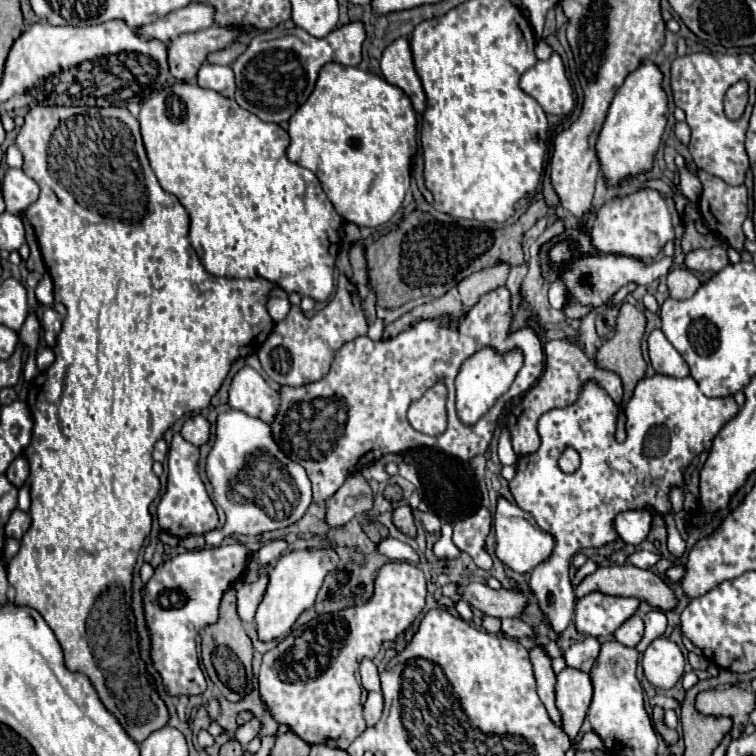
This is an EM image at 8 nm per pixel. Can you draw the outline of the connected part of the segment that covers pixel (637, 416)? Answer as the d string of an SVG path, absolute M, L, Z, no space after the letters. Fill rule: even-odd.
M654 375L654 377L644 377L630 399L630 405L626 405L624 415L626 415L626 441L618 443L615 439L616 421L619 408L612 401L612 397L596 383L588 381L584 383L580 397L576 399L574 405L562 407L562 409L552 409L546 411L538 419L538 435L540 435L540 447L534 453L520 455L516 463L516 475L510 481L510 491L516 499L516 505L524 511L528 511L536 523L548 531L556 545L552 555L540 563L528 581L528 587L534 595L534 599L540 603L544 613L550 619L550 625L562 633L568 623L574 617L574 603L572 603L572 585L570 585L570 565L572 557L580 549L590 549L590 547L604 547L608 543L618 541L618 533L614 529L614 519L616 515L624 511L642 511L642 509L654 509L659 514L672 511L670 503L670 491L672 487L682 487L684 485L684 469L690 467L692 459L700 455L702 451L708 451L712 445L712 439L716 433L722 429L724 423L728 423L736 413L736 401L734 397L720 397L720 399L710 399L702 395L698 389L696 381L692 377L676 379L676 377L666 377L666 375ZM566 447L576 447L580 451L580 467L574 473L562 473L558 469L558 457L562 449Z

